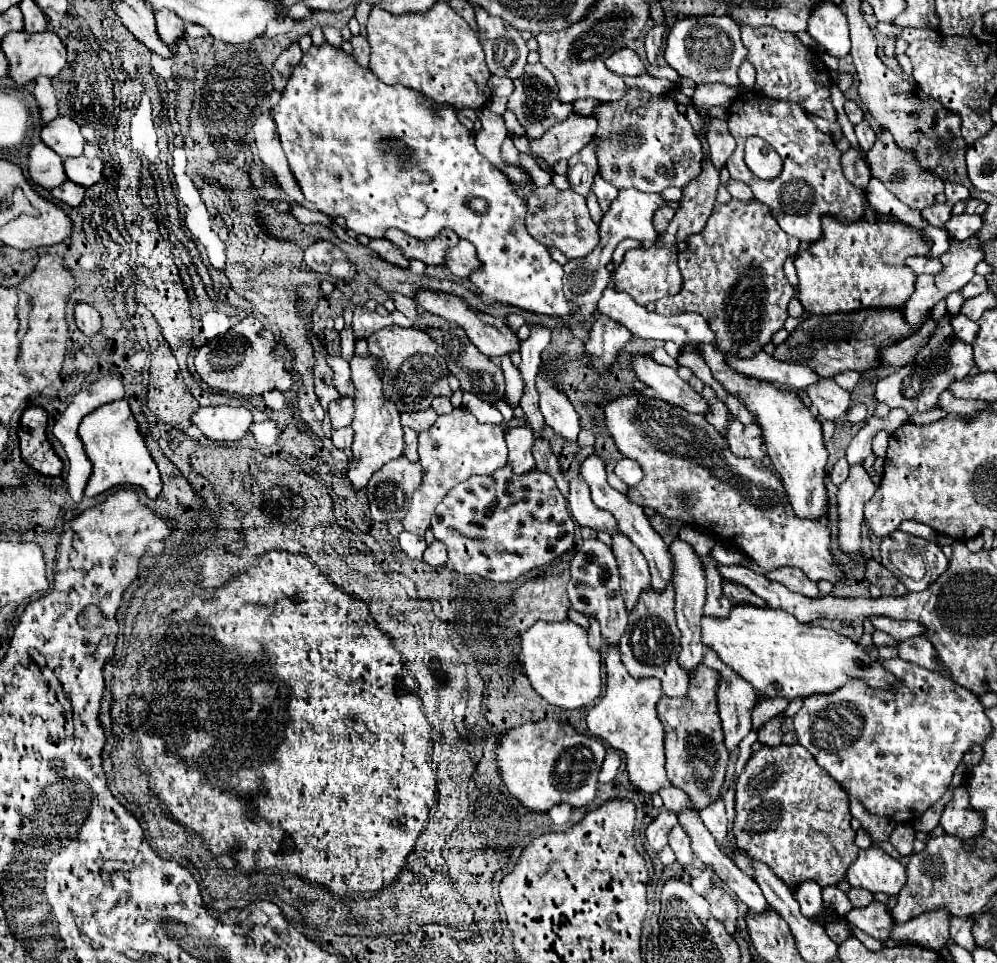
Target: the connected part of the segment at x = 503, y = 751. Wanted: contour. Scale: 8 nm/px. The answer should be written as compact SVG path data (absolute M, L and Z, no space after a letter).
M541 720L541 722L525 722L517 728L509 728L501 734L497 744L497 770L501 780L505 782L507 790L525 806L529 812L549 812L555 804L569 804L573 808L587 806L597 792L597 774L601 770L605 758L605 746L601 740L587 738L577 734L571 726L559 724L555 720Z

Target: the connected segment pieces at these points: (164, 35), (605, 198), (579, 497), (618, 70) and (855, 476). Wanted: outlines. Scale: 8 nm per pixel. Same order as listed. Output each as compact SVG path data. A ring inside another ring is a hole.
M159 10L155 12L155 26L159 32L159 38L165 44L173 44L183 36L183 20L179 20L179 16L175 16L175 12L167 12L167 10Z
M597 174L595 182L593 182L593 192L597 196L597 202L599 202L601 210L607 212L607 208L611 206L611 200L615 200L615 196L617 196L619 190L613 184L609 184L609 182L603 182L603 178Z
M569 478L569 510L579 526L587 526L593 530L605 530L609 534L617 534L619 526L609 512L597 508L589 496L589 488L583 478Z
M621 48L613 56L609 56L605 60L605 64L611 72L615 72L619 76L641 76L641 74L647 72L645 64L637 56L637 52L631 50L631 48Z
M863 462L853 464L849 478L839 486L837 502L839 502L839 544L845 552L857 554L861 548L861 524L863 524L863 504L875 494L877 486L873 484L869 472L863 468Z

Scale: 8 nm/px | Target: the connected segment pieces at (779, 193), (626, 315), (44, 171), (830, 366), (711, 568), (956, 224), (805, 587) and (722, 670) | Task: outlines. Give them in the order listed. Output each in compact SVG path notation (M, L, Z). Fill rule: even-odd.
M747 90L747 92L743 92L735 98L735 104L729 106L729 130L737 140L737 150L733 152L733 156L727 162L727 170L729 170L731 178L747 184L753 190L755 200L759 200L761 204L771 208L771 214L775 216L775 220L783 228L783 232L795 236L797 240L815 242L815 240L819 240L819 236L823 236L823 228L821 228L821 218L823 216L833 216L841 224L857 222L863 216L865 200L867 200L865 192L863 192L863 204L861 204L861 190L855 188L841 172L841 164L839 164L841 152L833 144L831 136L823 134L811 120L803 120L803 108L799 108L799 104L787 104L785 100L771 100L771 98L767 98L767 96L763 96L755 90ZM749 136L763 138L781 156L783 172L781 172L779 178L775 178L775 180L751 178L751 172L743 162L743 148L745 148L745 140Z
M613 284L607 286L607 290L603 292L601 300L599 300L599 306L597 310L617 322L621 322L623 326L627 326L631 330L633 336L639 336L639 338L651 338L651 340L661 340L661 342L675 342L677 346L697 346L697 344L703 344L703 342L715 342L715 334L711 332L707 320L699 314L677 314L677 316L661 316L661 314L655 314L655 312L649 312L645 306L639 306L629 294L625 292L615 292L613 290Z
M43 142L35 144L33 150L29 152L27 170L29 170L31 180L47 190L53 190L55 186L67 180L63 172L63 158L59 158L59 154L55 154Z
M901 308L887 310L859 310L851 314L831 316L807 316L787 338L787 342L775 346L773 358L779 362L807 364L815 368L821 378L833 378L845 370L869 370L879 366L879 350L897 340L897 336L911 336L913 328L903 320Z
M707 556L707 600L705 600L705 608L703 608L703 616L727 616L727 612L731 612L731 602L723 596L721 592L721 576L717 572L717 562Z
M959 214L953 216L947 224L945 230L949 236L955 236L955 240L967 240L971 236L975 236L981 228L981 216L969 216L969 214Z
M779 568L779 570L769 572L767 578L787 586L791 592L797 592L797 594L803 594L809 598L819 598L817 584L807 580L807 576L803 576L803 572L799 572L799 568Z
M709 650L703 664L719 672L719 716L723 722L725 746L727 750L733 750L751 732L751 712L757 702L757 692L751 688L751 684L739 680L739 676L735 676L735 672L731 672L731 668L727 668L727 664L723 664L719 656L715 656L715 652Z

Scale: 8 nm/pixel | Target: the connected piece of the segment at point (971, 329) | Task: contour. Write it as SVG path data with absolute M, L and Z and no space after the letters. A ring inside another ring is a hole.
M957 316L957 318L953 320L953 328L955 328L957 336L959 336L963 342L967 342L967 344L971 344L975 332L979 332L979 324L977 324L977 322L971 322L969 318L963 318L963 316Z

